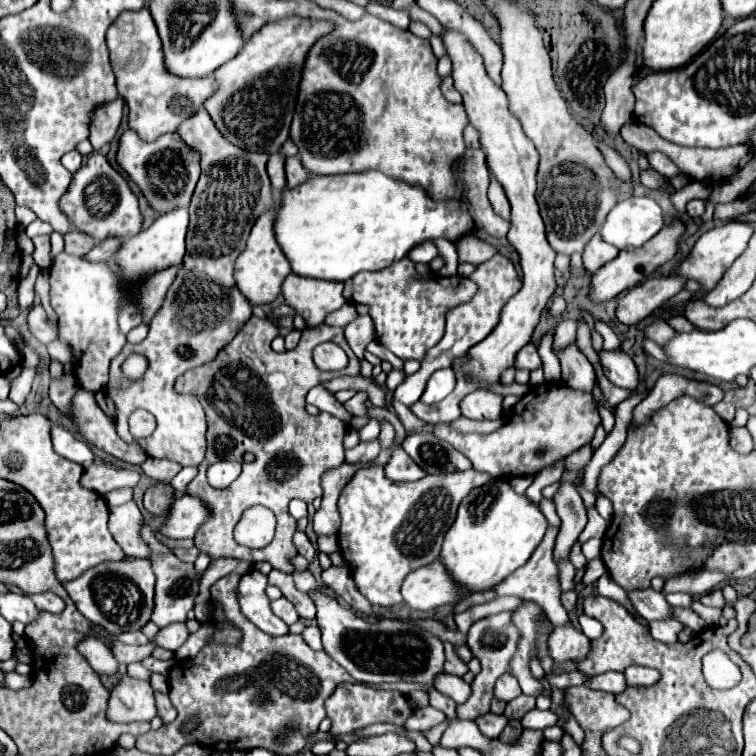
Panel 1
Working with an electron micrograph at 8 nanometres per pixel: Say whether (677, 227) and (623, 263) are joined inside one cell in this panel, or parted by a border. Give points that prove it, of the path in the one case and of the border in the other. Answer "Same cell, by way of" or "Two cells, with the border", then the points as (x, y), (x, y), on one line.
Same cell, by way of (651, 251)

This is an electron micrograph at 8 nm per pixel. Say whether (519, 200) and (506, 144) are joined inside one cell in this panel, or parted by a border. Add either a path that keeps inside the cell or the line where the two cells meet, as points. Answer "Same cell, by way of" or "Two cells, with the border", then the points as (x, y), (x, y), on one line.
Same cell, by way of (514, 174)

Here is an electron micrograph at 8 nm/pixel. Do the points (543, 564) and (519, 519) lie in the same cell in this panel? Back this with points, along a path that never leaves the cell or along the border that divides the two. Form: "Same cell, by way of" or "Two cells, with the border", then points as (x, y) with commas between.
Two cells, with the border (506, 578), (514, 570), (521, 568), (528, 562), (530, 556), (534, 554), (536, 548), (538, 548), (540, 542), (542, 542), (547, 534), (549, 525)

